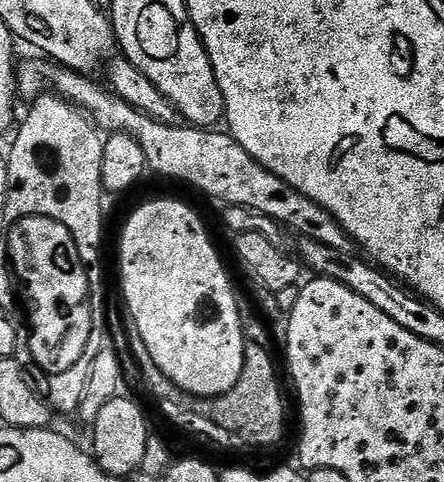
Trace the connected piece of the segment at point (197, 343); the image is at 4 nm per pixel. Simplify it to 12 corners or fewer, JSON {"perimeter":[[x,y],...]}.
{"perimeter":[[179,199],[119,239],[126,314],[186,395],[245,365],[237,293]]}

